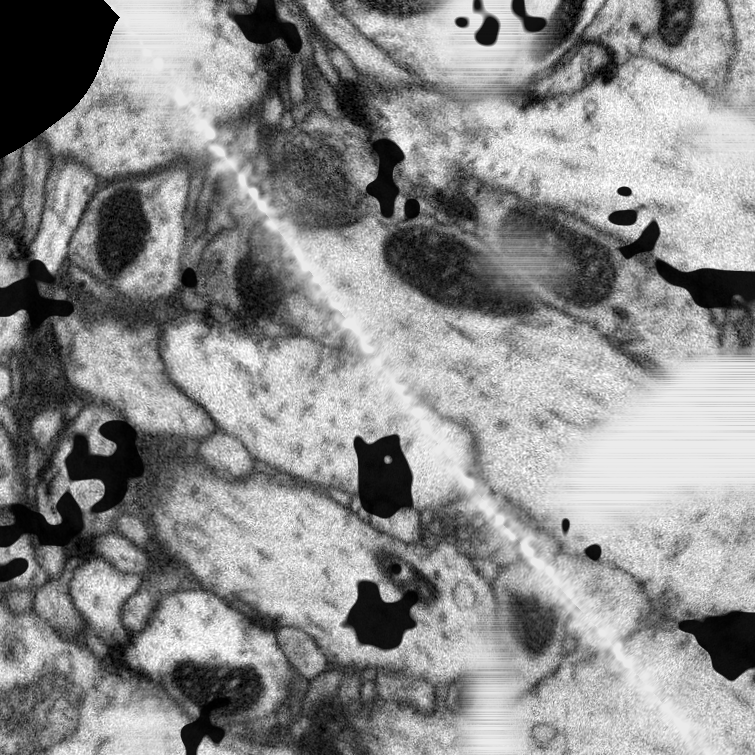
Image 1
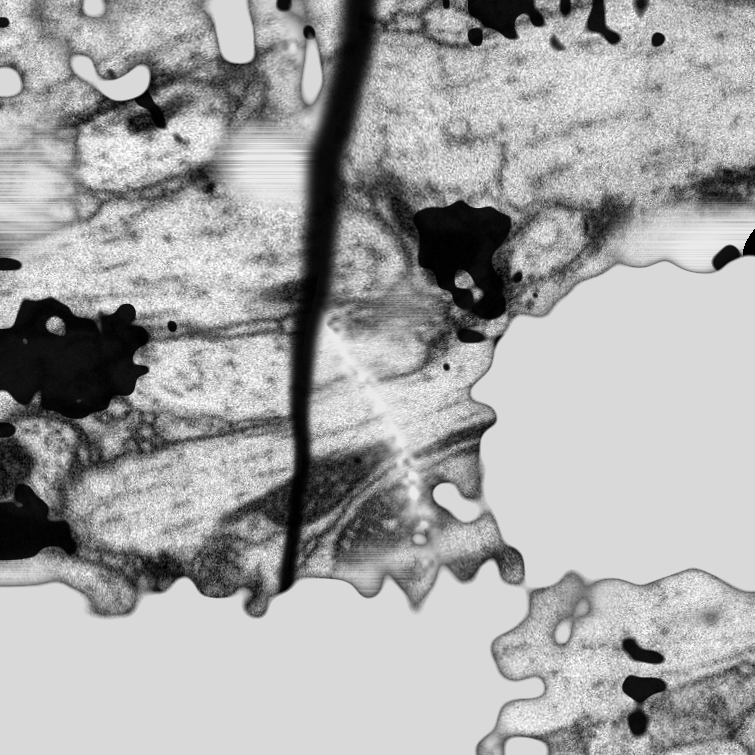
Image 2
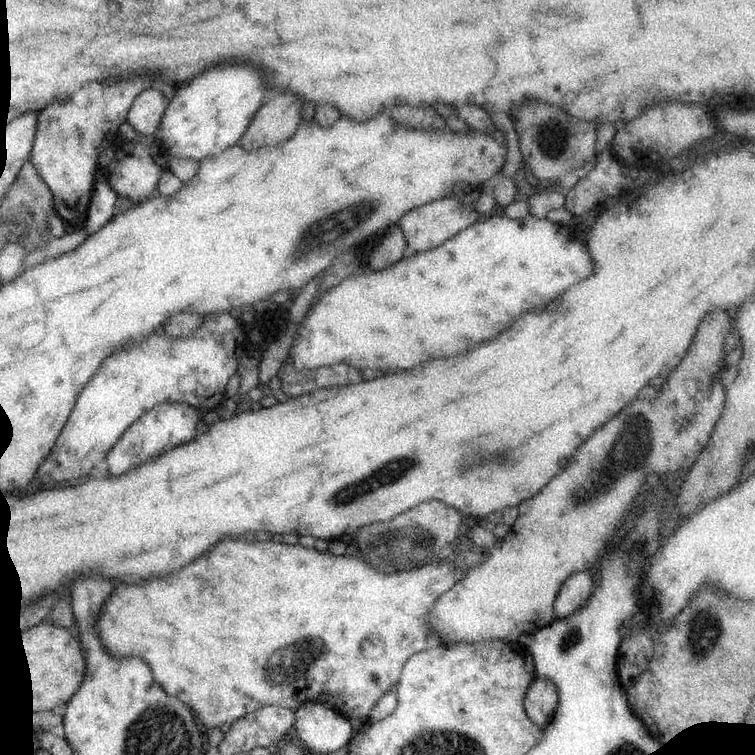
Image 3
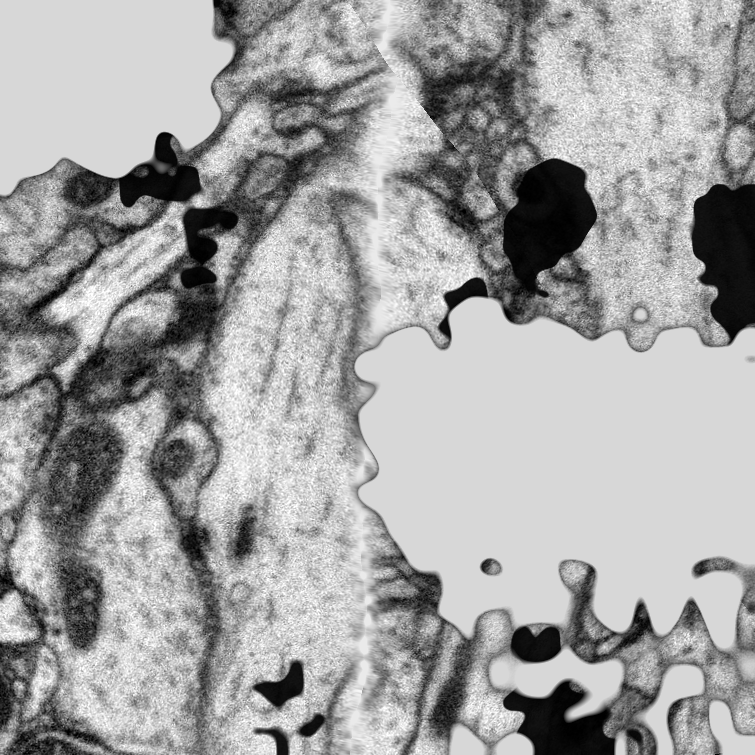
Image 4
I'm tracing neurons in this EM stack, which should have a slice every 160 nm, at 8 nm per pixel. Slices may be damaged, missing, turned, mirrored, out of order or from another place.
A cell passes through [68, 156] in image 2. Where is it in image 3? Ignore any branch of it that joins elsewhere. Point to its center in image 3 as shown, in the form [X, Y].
[143, 114]

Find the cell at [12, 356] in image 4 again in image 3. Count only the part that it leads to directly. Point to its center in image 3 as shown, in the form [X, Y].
[540, 697]

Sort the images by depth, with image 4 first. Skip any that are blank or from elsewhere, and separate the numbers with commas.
4, 3, 2, 1

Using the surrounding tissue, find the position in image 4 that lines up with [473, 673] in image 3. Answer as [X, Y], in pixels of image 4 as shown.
[20, 440]

